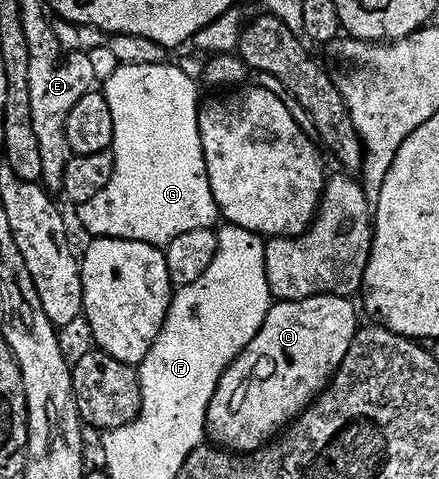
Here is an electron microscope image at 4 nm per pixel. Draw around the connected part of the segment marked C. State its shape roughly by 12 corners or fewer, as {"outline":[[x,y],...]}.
{"outline":[[351,298],[273,306],[210,401],[223,450],[261,451],[324,394]]}

